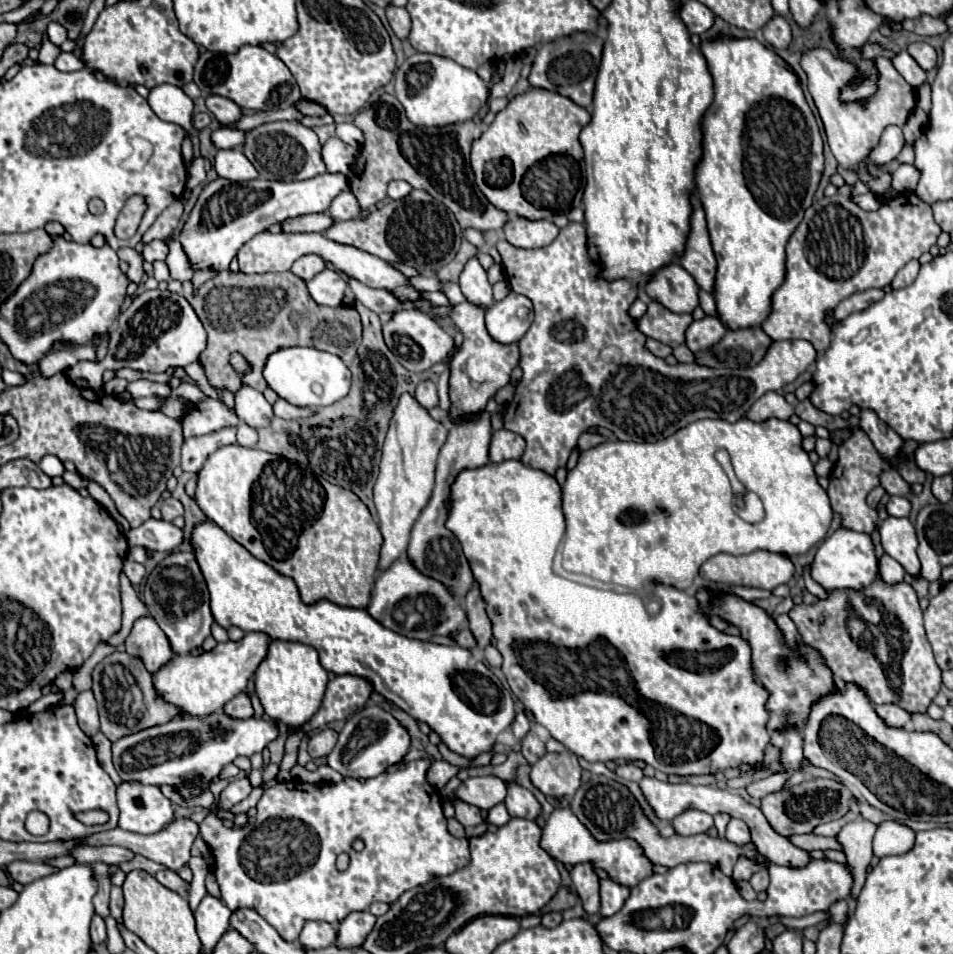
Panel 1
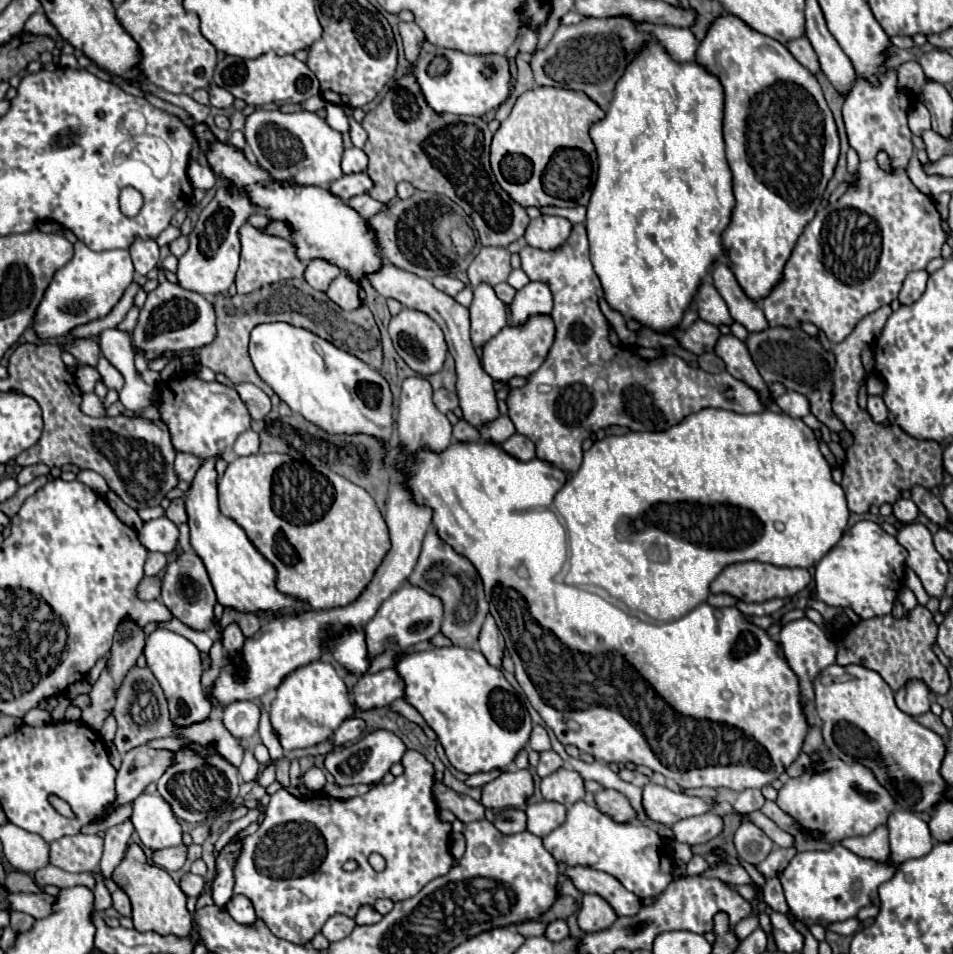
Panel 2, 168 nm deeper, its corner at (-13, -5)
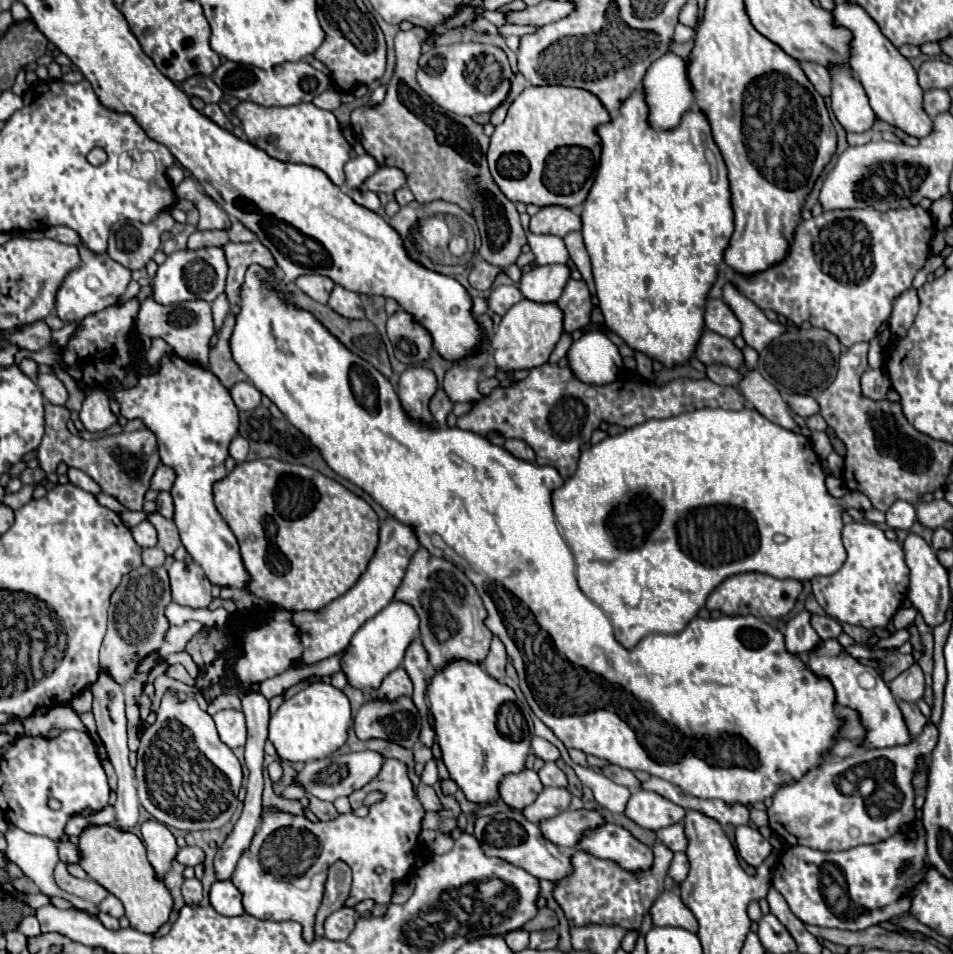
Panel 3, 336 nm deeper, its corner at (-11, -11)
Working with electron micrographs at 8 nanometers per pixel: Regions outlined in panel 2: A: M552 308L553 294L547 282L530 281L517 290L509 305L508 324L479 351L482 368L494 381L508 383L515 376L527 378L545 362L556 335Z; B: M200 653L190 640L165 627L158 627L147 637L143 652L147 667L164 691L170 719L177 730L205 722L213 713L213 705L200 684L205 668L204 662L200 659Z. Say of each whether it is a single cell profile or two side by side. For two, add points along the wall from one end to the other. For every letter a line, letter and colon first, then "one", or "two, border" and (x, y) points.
A: two, border (550, 315), (548, 313), (536, 313), (522, 324), (508, 324)
B: one

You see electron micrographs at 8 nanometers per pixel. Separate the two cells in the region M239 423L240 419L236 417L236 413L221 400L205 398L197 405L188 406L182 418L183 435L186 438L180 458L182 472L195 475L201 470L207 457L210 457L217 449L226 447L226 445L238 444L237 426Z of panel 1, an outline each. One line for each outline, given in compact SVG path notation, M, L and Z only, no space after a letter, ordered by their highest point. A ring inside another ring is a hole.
M205 398L197 405L186 408L182 418L183 435L186 439L200 437L219 431L222 427L238 426L240 419L236 413L218 399Z
M237 426L222 427L219 431L200 437L190 437L184 441L181 450L180 467L182 472L197 474L207 457L226 445L238 444Z

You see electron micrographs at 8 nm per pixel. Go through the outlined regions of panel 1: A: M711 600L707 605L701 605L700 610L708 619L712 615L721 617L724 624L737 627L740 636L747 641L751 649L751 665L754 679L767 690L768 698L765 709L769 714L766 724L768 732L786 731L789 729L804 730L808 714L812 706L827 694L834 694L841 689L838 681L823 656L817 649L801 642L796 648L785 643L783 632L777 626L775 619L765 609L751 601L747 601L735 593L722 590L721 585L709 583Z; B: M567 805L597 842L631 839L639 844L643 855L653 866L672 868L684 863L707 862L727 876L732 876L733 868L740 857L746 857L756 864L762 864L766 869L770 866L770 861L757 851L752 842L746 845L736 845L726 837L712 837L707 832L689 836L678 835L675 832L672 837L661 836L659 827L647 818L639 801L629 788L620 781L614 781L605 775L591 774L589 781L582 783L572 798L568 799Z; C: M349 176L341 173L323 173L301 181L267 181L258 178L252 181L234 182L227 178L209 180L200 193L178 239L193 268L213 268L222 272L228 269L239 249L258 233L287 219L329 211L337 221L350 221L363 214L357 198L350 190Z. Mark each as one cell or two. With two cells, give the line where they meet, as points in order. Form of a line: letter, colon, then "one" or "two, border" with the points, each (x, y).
A: one
B: one
C: two, border (349, 190), (343, 190), (330, 203), (327, 207), (328, 210)

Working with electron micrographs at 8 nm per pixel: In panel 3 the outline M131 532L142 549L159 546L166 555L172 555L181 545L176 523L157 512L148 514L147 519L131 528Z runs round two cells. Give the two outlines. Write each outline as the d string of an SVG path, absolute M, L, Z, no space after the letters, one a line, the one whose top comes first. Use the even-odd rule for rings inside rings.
M159 513L148 514L147 520L155 526L158 531L158 546L164 550L166 555L172 555L181 545L178 528L173 520L163 518Z
M145 519L132 527L131 532L134 540L142 549L158 546L158 531L149 520Z

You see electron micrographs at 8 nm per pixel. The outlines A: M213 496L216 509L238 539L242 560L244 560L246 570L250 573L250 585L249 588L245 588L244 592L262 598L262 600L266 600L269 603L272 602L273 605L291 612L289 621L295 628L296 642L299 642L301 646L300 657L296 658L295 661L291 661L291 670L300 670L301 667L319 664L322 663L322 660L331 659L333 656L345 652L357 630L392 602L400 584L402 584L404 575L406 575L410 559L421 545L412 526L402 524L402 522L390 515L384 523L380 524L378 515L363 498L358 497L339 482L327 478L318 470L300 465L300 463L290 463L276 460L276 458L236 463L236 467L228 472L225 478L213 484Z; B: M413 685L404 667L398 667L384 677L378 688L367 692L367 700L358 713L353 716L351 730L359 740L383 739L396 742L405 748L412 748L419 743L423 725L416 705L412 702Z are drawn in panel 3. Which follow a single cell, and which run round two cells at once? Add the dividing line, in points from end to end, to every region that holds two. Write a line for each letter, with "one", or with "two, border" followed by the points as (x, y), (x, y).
A: two, border (380, 524), (375, 552), (353, 585), (342, 595), (318, 609), (291, 613)
B: two, border (410, 697), (403, 696), (392, 700), (368, 699)

